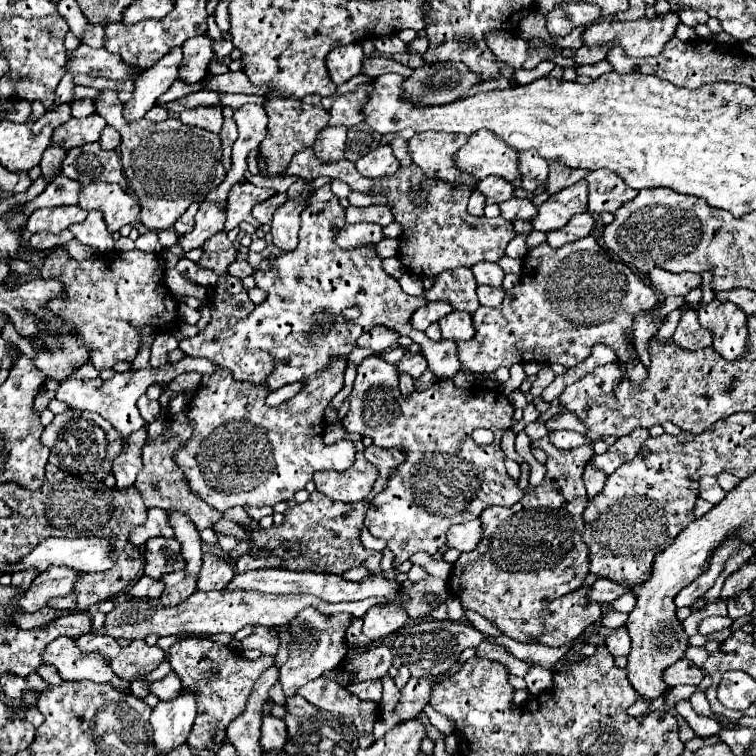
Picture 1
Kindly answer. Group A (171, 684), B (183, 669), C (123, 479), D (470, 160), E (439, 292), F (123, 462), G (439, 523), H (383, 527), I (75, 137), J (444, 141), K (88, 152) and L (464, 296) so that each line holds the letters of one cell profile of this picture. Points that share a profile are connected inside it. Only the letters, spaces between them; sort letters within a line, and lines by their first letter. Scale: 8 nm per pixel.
A
B
C F
D
E L
G H
I
J
K

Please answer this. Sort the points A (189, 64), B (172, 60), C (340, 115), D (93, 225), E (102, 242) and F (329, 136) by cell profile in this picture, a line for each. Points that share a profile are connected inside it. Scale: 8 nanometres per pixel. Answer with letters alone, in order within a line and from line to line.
A
B
C
D E
F

